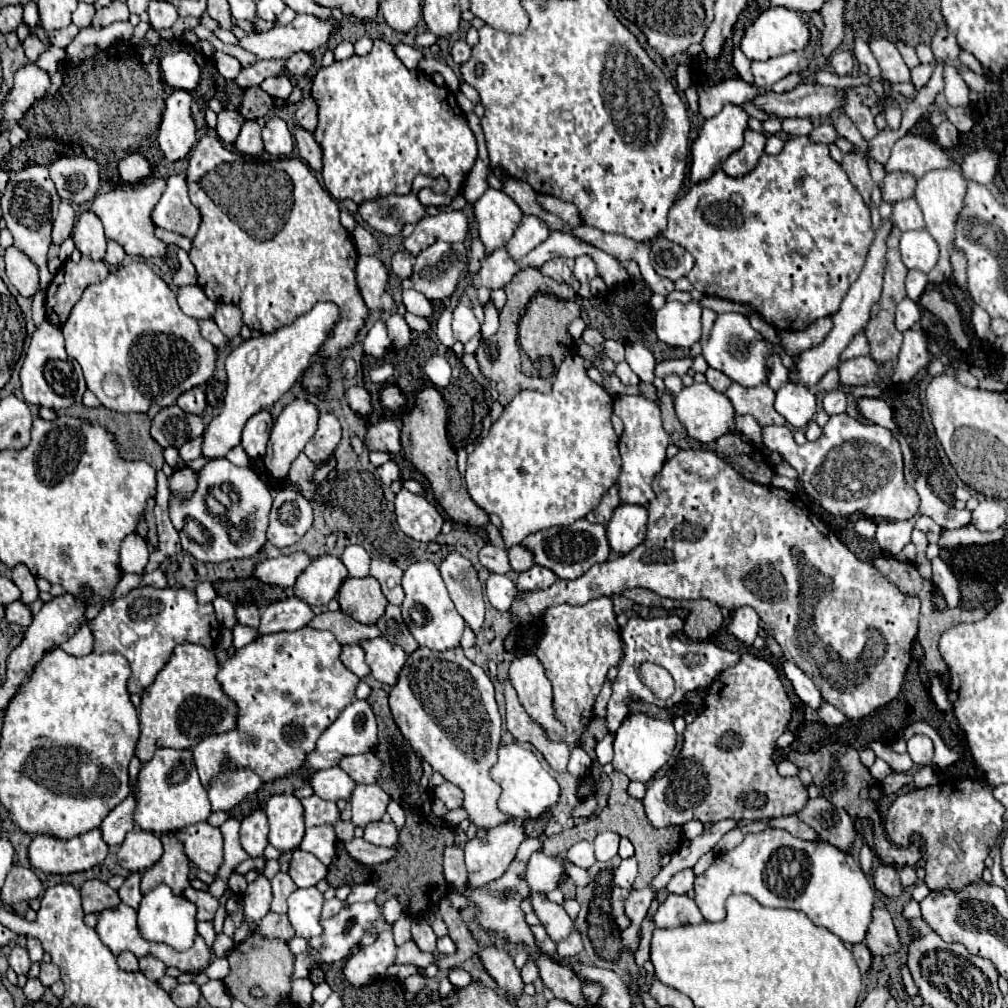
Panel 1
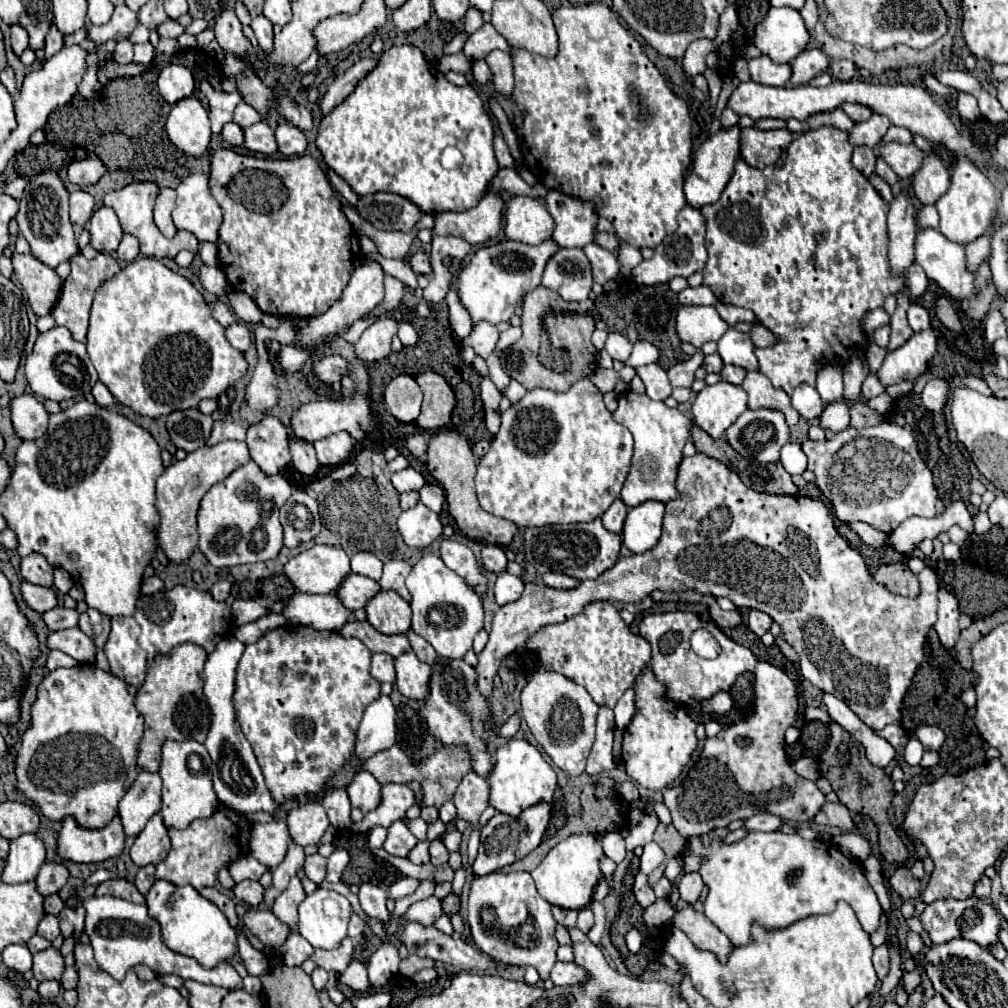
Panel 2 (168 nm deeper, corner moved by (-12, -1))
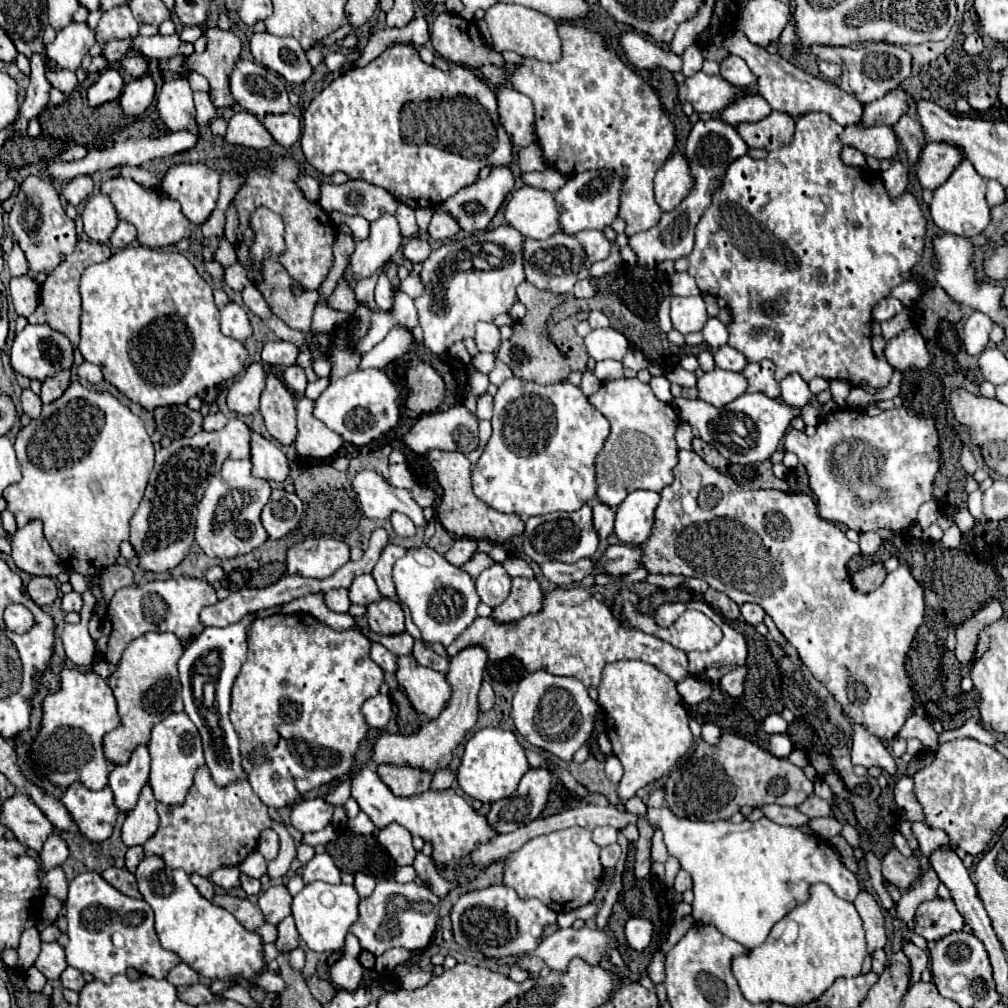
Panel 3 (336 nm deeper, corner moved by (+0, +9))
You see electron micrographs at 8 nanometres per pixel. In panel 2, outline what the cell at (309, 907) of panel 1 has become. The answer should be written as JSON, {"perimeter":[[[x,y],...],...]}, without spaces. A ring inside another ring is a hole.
{"perimeter":[[[317,888],[299,904],[297,932],[313,948],[337,948],[347,936],[351,904],[329,888]]]}

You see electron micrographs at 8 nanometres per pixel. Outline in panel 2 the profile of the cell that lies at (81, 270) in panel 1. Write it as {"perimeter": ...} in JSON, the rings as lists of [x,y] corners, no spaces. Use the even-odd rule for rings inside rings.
{"perimeter":[[[99,252],[95,258],[87,260],[83,254],[77,254],[71,258],[71,274],[65,278],[63,282],[63,288],[61,288],[61,296],[53,308],[53,316],[57,320],[59,326],[65,326],[69,328],[69,332],[73,334],[75,340],[83,342],[85,336],[87,336],[87,322],[89,322],[89,310],[91,310],[91,300],[93,300],[93,294],[95,290],[111,280],[115,274],[121,272],[121,266],[115,258],[111,258],[109,254],[103,254]]]}

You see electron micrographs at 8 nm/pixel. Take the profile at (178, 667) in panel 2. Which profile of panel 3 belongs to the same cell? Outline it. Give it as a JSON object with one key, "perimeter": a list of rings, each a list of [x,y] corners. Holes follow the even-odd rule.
{"perimeter":[[[147,632],[125,648],[121,662],[107,678],[107,684],[117,698],[117,712],[121,718],[121,724],[103,736],[103,754],[109,762],[125,764],[135,746],[149,742],[151,728],[161,722],[163,716],[183,710],[177,674],[181,654],[181,640],[167,632]]]}

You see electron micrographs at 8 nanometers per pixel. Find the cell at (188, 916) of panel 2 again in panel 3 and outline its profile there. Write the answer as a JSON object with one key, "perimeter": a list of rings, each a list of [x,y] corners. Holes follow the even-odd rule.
{"perimeter":[[[145,856],[135,872],[143,900],[155,912],[155,932],[165,950],[175,952],[181,962],[209,980],[227,980],[231,986],[241,976],[245,982],[259,978],[265,970],[263,940],[257,932],[249,932],[225,908],[219,908],[199,896],[183,870],[171,870],[159,856]]]}

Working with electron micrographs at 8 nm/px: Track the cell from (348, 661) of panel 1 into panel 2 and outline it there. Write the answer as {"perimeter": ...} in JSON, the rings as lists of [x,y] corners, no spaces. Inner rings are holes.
{"perimeter":[[[377,652],[371,656],[371,676],[379,682],[395,682],[395,668],[393,668],[393,656]]]}

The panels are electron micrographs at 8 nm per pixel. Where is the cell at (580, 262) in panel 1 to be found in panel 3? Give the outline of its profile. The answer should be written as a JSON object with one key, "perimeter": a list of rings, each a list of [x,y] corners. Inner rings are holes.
{"perimeter":[[[583,230],[583,232],[577,232],[575,238],[581,242],[581,246],[587,252],[591,262],[597,262],[597,260],[603,260],[603,258],[609,256],[611,242],[603,236],[603,232],[599,232],[599,230]]]}

